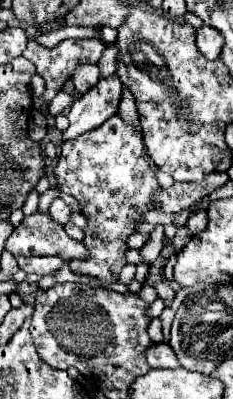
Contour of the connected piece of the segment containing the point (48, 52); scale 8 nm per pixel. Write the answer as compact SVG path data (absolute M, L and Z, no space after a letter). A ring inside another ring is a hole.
M64 39L54 49L28 43L24 57L28 57L36 65L36 73L46 79L43 101L50 103L54 99L78 65L98 63L102 49L104 45L100 39Z

